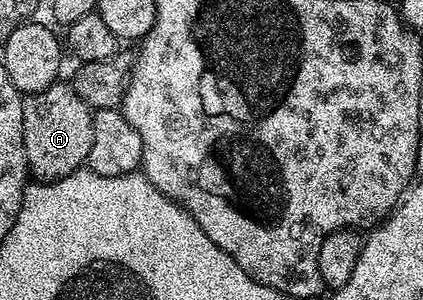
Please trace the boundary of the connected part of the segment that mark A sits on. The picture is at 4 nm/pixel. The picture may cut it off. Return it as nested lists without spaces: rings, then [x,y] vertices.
[[[53,84],[24,98],[22,140],[26,148],[28,173],[36,182],[57,182],[71,178],[87,163],[90,144],[94,144],[93,111],[71,88]]]

